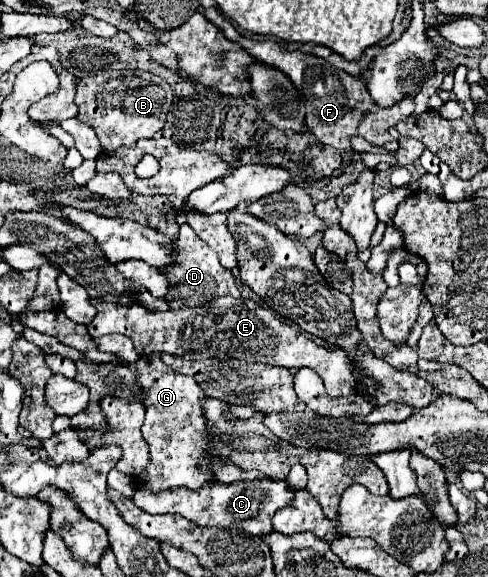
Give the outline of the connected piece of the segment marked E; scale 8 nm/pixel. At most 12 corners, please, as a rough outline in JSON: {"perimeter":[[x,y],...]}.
{"perimeter":[[248,298],[152,312],[96,312],[94,338],[140,356],[308,366],[330,396],[358,382],[340,346]]}

